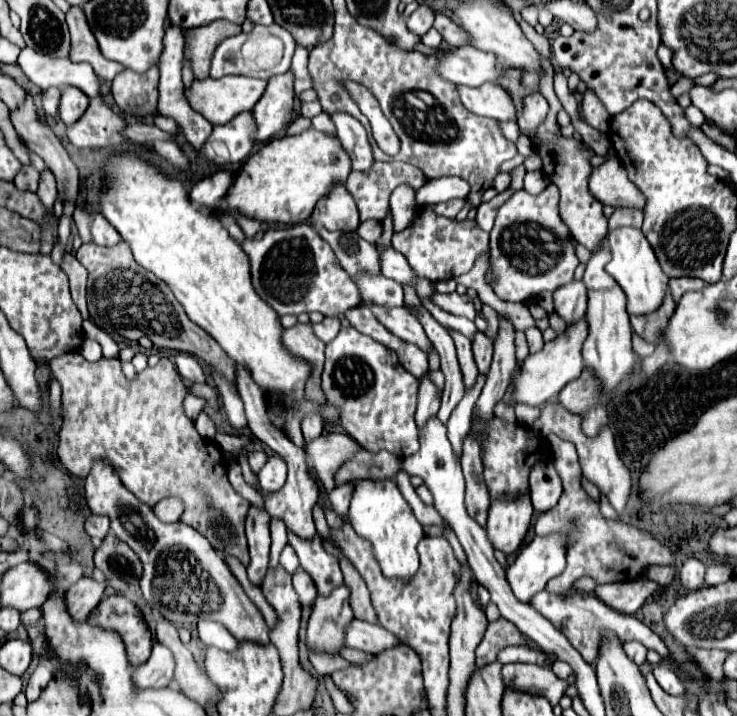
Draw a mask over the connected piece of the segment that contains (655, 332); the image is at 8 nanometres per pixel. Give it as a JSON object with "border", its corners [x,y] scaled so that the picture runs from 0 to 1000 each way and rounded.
{"border":[[[905,408],[900,425],[894,427],[894,433],[889,433],[886,439],[867,439],[867,441],[856,441],[856,453],[859,461],[875,472],[878,478],[894,478],[894,464],[905,455],[905,447],[913,441],[916,433],[916,419],[910,413],[910,408]]]}

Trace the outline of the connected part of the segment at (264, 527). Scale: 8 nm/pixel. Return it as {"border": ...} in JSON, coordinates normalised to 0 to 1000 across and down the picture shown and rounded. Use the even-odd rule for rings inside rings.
{"border":[[[341,707],[335,718],[335,754],[338,754],[338,771],[341,771],[341,788],[335,791],[335,804],[343,818],[354,818],[360,802],[362,802],[362,785],[365,785],[365,729],[360,712],[349,712]]]}

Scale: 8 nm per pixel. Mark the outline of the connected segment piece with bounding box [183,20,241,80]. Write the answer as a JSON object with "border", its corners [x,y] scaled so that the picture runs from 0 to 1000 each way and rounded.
{"border":[[[292,28],[281,36],[259,39],[251,47],[251,70],[248,78],[259,89],[262,103],[267,112],[281,109],[286,78],[292,67],[311,50],[319,50],[327,45],[327,36],[313,34],[308,28]]]}

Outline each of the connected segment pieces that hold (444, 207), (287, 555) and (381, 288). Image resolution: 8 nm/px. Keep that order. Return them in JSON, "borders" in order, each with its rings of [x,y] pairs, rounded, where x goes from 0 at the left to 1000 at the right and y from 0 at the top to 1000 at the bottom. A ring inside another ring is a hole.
{"borders":[[[[626,277],[609,279],[609,282],[601,282],[601,285],[593,285],[590,299],[604,302],[604,304],[617,304],[628,288],[631,288],[631,279],[626,279]]],[[[387,763],[387,768],[381,771],[381,791],[398,804],[403,796],[406,796],[406,782],[403,782],[403,777],[400,777],[400,768],[395,765],[395,763]]],[[[484,383],[487,385],[487,408],[495,416],[495,422],[512,422],[516,427],[533,427],[533,425],[548,423],[548,406],[545,399],[525,391],[522,385],[498,385],[498,383]]]]}

